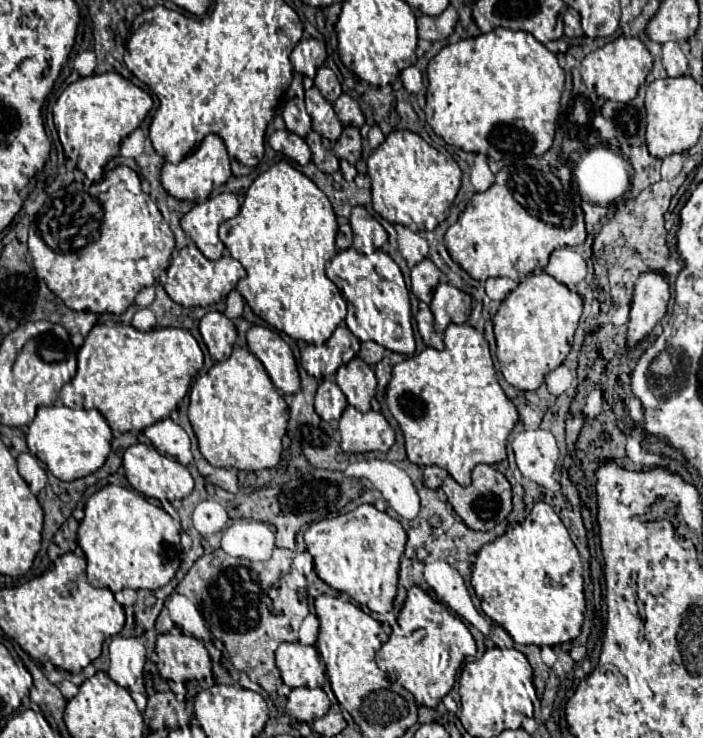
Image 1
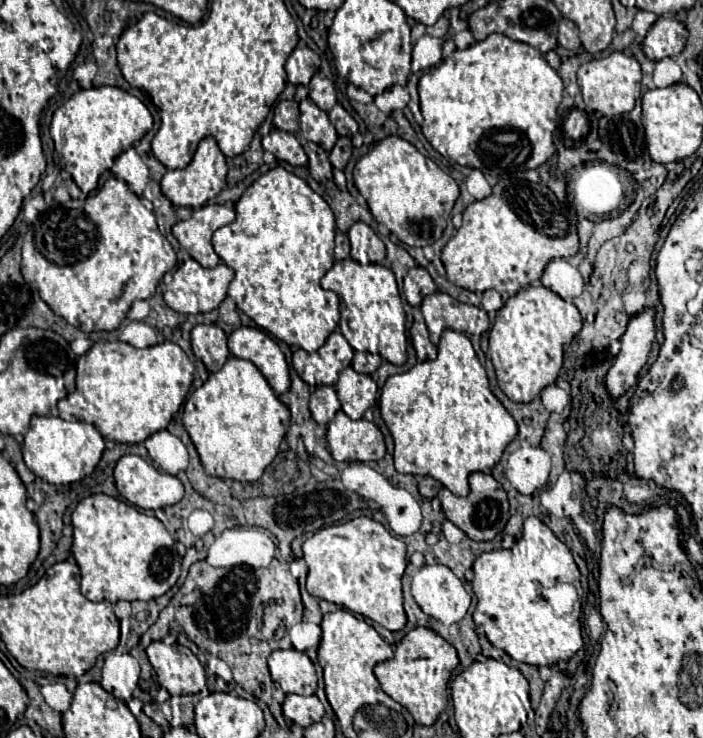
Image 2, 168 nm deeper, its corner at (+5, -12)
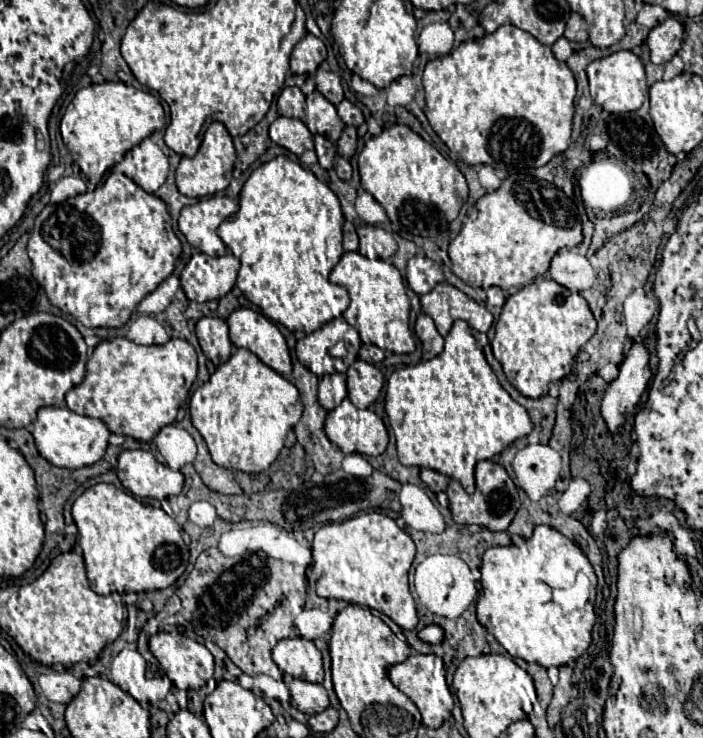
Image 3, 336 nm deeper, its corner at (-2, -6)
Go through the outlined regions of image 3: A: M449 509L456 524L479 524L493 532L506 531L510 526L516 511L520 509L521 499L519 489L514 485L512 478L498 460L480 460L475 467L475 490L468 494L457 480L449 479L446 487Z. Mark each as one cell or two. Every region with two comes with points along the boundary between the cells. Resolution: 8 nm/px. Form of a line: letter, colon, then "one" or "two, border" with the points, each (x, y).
A: one

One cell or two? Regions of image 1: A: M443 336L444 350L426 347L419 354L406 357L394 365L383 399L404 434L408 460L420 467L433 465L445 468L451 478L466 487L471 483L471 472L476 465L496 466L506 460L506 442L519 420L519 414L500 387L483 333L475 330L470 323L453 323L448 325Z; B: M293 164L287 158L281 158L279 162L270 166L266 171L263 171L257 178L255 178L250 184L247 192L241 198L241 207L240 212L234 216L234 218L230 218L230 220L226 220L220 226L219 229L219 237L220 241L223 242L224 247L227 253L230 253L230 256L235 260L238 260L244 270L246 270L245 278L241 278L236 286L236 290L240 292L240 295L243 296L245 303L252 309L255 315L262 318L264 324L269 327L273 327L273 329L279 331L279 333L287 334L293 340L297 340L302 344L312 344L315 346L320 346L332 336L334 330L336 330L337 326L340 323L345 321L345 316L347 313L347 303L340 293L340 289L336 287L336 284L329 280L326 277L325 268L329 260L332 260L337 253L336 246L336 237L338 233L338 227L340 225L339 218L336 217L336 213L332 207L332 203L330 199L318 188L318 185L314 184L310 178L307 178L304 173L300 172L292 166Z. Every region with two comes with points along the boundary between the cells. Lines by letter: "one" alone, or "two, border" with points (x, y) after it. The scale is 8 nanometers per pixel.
A: one
B: one

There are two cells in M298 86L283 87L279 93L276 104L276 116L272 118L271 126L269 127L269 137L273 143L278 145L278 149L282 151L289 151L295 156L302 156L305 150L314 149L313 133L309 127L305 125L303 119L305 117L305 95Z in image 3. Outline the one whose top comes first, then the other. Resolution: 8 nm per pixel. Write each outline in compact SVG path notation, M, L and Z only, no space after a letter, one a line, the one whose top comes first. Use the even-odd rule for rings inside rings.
M298 86L283 87L276 104L276 115L303 120L305 117L305 95Z
M276 115L272 118L271 126L269 127L269 137L273 143L278 145L278 149L282 151L289 151L295 156L302 156L305 150L314 149L313 133L309 127L305 125L303 120L297 118L287 118L287 116Z

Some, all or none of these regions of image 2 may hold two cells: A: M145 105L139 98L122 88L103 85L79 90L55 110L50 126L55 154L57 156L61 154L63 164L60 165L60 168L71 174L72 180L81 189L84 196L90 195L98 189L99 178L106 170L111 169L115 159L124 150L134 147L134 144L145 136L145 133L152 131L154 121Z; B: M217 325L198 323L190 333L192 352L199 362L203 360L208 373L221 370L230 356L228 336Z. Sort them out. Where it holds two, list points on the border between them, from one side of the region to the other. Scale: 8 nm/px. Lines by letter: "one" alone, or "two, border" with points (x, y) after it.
A: one
B: one

